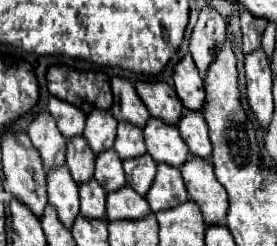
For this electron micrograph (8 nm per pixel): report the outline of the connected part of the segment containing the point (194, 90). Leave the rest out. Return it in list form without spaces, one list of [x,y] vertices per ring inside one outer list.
[[[186,54],[174,66],[174,90],[188,110],[194,110],[194,112],[202,110],[204,82],[202,82],[198,68],[194,66],[194,60],[190,58],[190,54]]]

